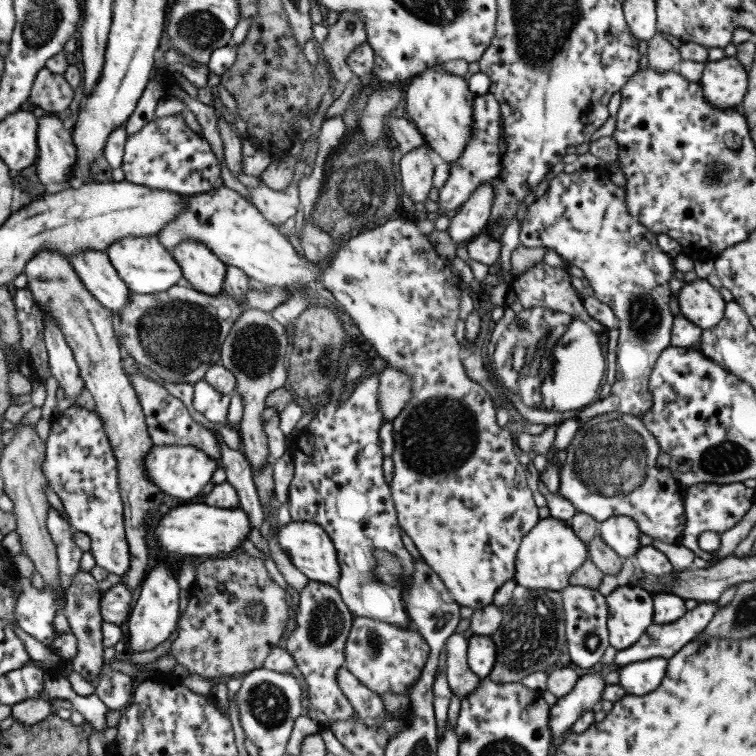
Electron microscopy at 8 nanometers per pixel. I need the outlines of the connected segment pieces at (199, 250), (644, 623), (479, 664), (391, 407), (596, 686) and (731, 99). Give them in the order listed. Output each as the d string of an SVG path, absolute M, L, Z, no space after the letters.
M182 240L171 253L192 288L208 296L222 294L227 266L206 248L206 244Z
M609 585L607 629L609 645L622 650L633 645L653 623L653 594L636 585Z
M472 635L467 640L467 663L476 678L486 678L496 662L496 645L491 636Z
M384 368L380 372L380 385L378 385L379 409L382 411L384 423L394 420L401 414L401 410L412 398L410 376L400 372L398 368Z
M604 671L581 676L574 688L550 707L552 737L571 731L578 718L602 700L602 691L610 683L605 682L602 675Z
M725 56L705 64L699 83L713 107L740 109L749 87L748 69L735 57Z

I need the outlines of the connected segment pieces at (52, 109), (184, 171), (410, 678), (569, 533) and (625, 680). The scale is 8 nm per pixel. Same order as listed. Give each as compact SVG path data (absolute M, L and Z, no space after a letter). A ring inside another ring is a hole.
M48 65L36 73L29 94L29 100L34 106L43 112L58 114L68 110L72 98L74 89L64 75L54 74Z
M181 114L163 117L154 117L147 122L138 132L127 135L121 168L125 180L132 184L142 185L158 191L172 191L181 195L192 195L208 192L213 188L220 188L222 172L212 148L202 133L196 133L184 122Z
M355 617L346 641L344 666L379 696L385 692L408 694L420 678L430 651L429 644L415 628L407 629L373 618Z
M544 518L521 540L514 580L526 589L545 588L561 591L569 585L569 576L589 559L587 544L576 536L568 522Z
M649 658L617 667L618 684L628 695L642 696L655 691L666 674L668 659Z

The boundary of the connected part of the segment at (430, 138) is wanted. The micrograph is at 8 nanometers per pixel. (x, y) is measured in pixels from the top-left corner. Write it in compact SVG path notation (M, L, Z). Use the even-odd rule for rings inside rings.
M439 65L427 68L412 77L406 90L406 101L402 104L402 112L422 133L430 144L449 165L460 158L469 140L473 137L474 119L473 102L475 95L468 89L463 76L447 72Z

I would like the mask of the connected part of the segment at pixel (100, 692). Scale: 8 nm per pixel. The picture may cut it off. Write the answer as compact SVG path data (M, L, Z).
M111 668L93 688L95 695L109 710L118 711L123 711L129 704L133 690L132 677Z

